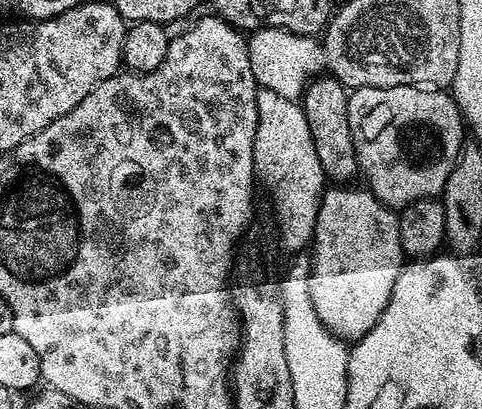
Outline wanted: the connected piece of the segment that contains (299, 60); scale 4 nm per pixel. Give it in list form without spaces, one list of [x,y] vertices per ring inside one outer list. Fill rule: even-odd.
[[[264,26],[261,29],[253,30],[248,37],[248,50],[250,51],[251,71],[254,72],[257,86],[275,91],[282,98],[291,101],[299,100],[303,96],[308,82],[323,74],[327,68],[323,44],[315,36],[300,36],[276,26]]]

